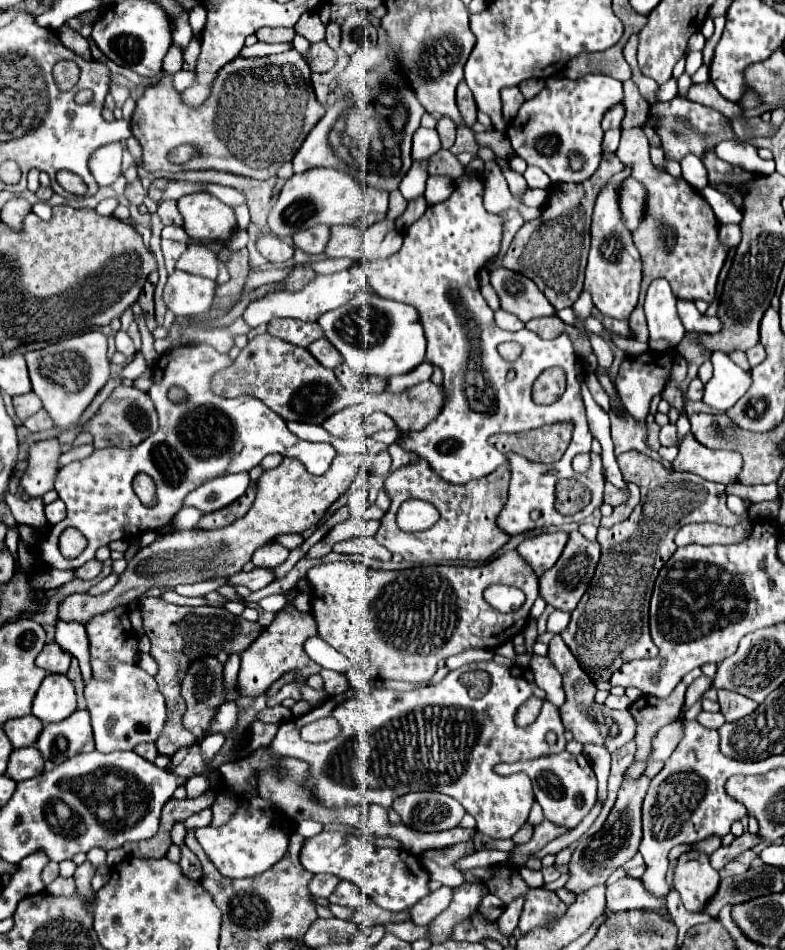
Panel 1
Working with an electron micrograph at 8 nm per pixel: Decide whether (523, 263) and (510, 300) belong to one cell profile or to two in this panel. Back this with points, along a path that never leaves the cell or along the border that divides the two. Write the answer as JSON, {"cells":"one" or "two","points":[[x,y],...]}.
{"cells":"two","points":[[488,274],[493,270],[506,268],[530,278],[534,285],[537,285],[538,289],[547,297],[550,305],[553,305],[556,311]]}

